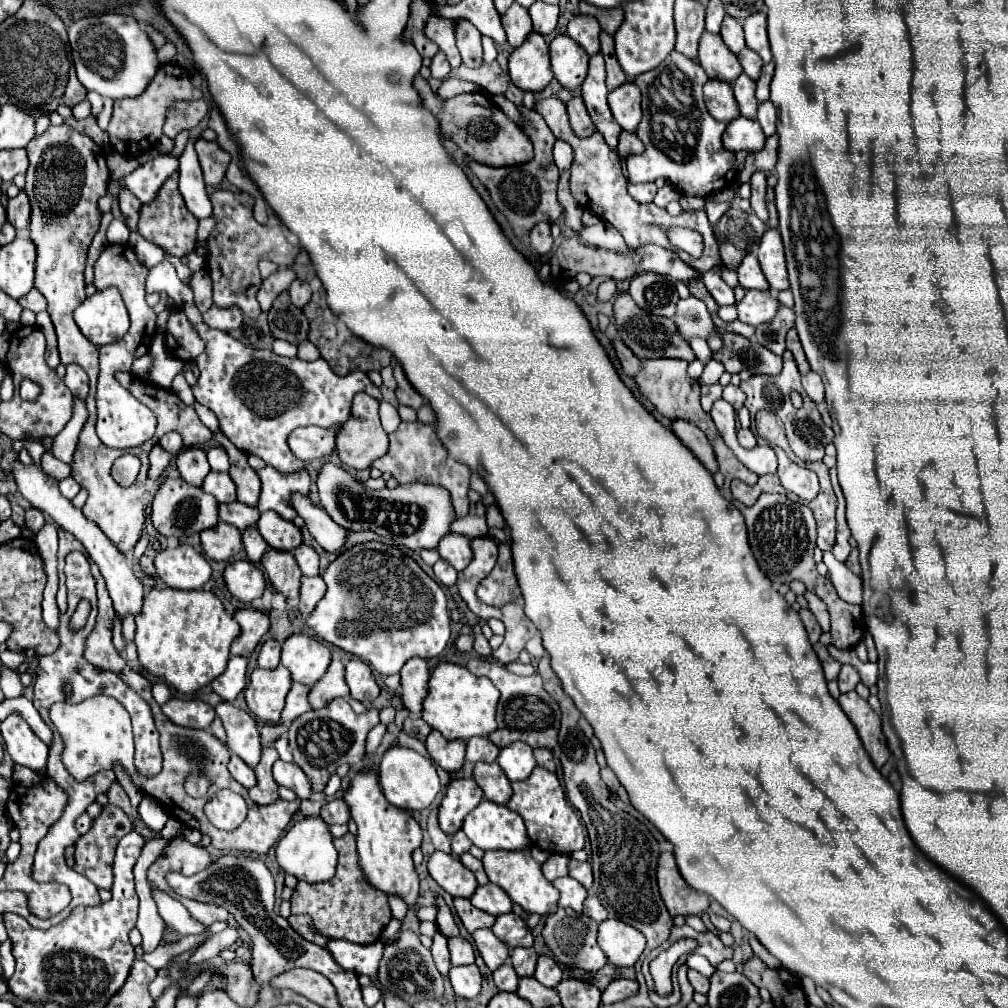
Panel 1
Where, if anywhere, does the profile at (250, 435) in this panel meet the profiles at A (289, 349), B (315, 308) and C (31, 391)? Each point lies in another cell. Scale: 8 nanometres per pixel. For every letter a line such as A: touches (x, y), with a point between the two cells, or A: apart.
A: touches (282, 355)
B: touches (336, 373)
C: apart

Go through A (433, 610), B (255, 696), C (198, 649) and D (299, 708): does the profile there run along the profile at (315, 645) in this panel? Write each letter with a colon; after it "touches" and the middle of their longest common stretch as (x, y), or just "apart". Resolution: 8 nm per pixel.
A: touches (316, 637)
B: touches (288, 672)
C: apart
D: touches (301, 683)

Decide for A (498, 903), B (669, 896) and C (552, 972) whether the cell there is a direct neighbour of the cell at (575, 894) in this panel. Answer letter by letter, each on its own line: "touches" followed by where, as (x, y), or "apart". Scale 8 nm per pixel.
A: apart
B: apart
C: apart

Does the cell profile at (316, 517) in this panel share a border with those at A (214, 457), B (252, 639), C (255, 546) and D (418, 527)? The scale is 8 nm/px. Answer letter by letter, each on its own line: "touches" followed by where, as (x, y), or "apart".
A: apart
B: apart
C: apart
D: touches (331, 518)

